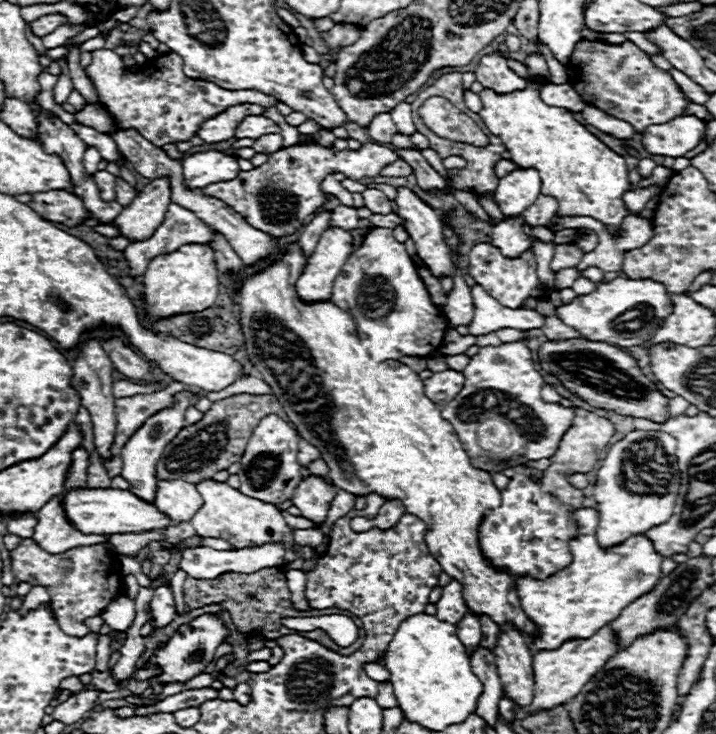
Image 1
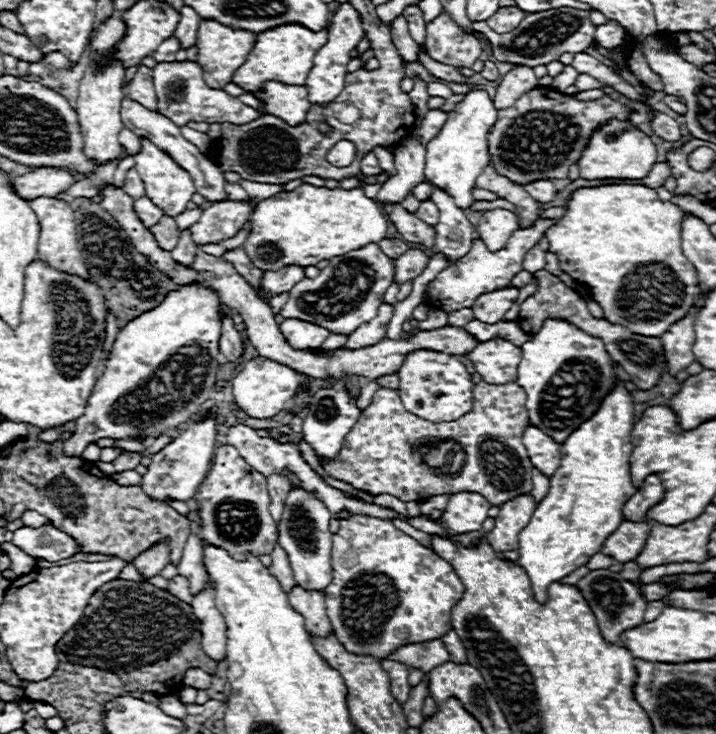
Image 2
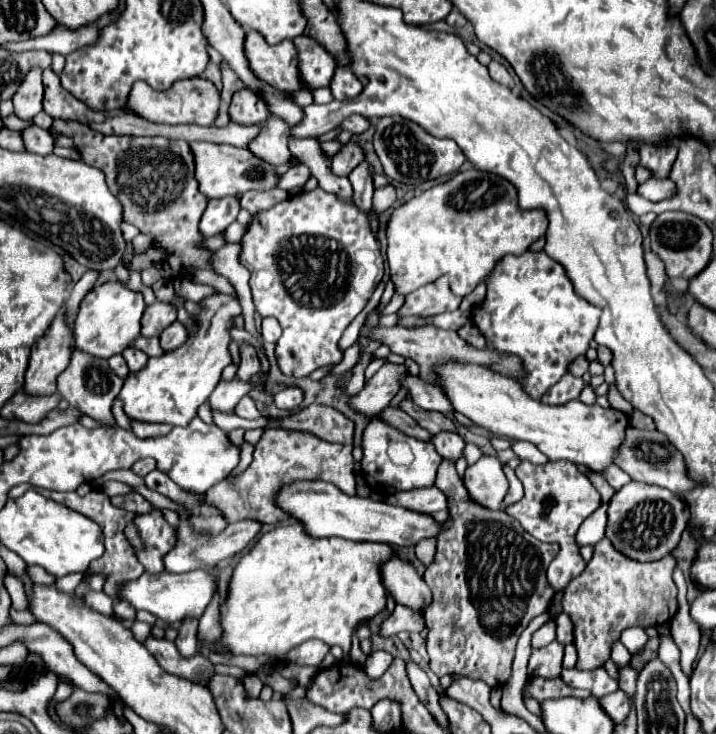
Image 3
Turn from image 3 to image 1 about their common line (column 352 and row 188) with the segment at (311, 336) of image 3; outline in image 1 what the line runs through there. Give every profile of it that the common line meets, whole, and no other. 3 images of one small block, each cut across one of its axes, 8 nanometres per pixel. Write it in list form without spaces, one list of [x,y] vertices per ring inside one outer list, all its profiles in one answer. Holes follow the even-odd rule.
[[[306,142],[306,144],[282,148],[270,154],[266,164],[248,172],[240,172],[230,182],[216,182],[214,186],[206,186],[204,194],[218,198],[226,202],[228,206],[232,206],[234,210],[238,210],[238,214],[242,214],[250,226],[272,236],[284,236],[284,234],[296,232],[296,228],[304,224],[306,216],[322,208],[322,204],[326,202],[326,196],[320,190],[320,182],[330,172],[342,172],[346,178],[360,180],[364,176],[378,176],[382,166],[388,166],[390,162],[396,162],[396,160],[398,160],[398,154],[394,150],[378,144],[366,144],[356,152],[342,150],[334,154],[332,148]]]

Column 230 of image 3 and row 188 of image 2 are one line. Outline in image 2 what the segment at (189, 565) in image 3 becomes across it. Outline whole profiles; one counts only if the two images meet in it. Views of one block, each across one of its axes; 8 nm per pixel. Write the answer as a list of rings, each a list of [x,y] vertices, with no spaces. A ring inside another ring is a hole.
[[[536,180],[536,182],[530,182],[524,186],[524,190],[536,200],[536,202],[550,202],[554,200],[556,196],[556,186],[552,184],[552,180]]]

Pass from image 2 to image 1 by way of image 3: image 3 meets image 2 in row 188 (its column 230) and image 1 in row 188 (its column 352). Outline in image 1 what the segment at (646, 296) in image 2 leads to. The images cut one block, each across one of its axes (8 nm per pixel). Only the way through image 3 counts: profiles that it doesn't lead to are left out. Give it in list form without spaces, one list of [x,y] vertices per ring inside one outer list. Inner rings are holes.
[[[532,80],[532,82],[528,82],[528,86],[524,90],[514,90],[510,94],[496,94],[490,88],[484,88],[478,96],[484,104],[484,108],[480,110],[480,116],[486,124],[486,128],[502,140],[502,144],[510,152],[510,160],[516,166],[536,168],[540,172],[542,194],[560,200],[558,216],[592,216],[592,218],[604,222],[610,228],[610,232],[616,232],[622,218],[628,216],[624,202],[622,202],[622,194],[626,190],[630,190],[628,166],[626,166],[624,158],[618,156],[616,152],[612,152],[606,144],[602,144],[596,136],[592,136],[580,122],[576,122],[572,112],[568,112],[564,108],[554,108],[554,106],[548,106],[546,102],[542,102],[540,92],[538,92],[540,86],[542,86],[540,82]]]

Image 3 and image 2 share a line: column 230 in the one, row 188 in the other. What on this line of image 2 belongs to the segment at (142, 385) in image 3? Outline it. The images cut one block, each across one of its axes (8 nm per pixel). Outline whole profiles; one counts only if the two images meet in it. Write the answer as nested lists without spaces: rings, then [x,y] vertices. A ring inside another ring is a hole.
[[[302,184],[292,192],[280,192],[258,202],[250,218],[250,234],[244,242],[248,258],[260,270],[280,270],[284,266],[316,266],[320,260],[342,256],[366,242],[380,242],[386,238],[388,218],[376,204],[366,198],[362,188],[328,190],[312,184]]]

